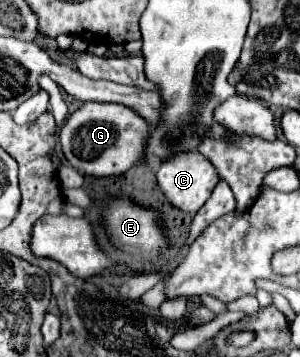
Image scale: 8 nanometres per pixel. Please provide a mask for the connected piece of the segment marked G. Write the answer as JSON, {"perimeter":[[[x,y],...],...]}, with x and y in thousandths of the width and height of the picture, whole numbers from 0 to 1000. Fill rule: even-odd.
{"perimeter":[[[280,289],[227,322],[200,361],[200,412],[227,457],[267,485],[360,496],[407,490],[447,457],[480,451],[493,345],[460,317],[400,289]]]}

